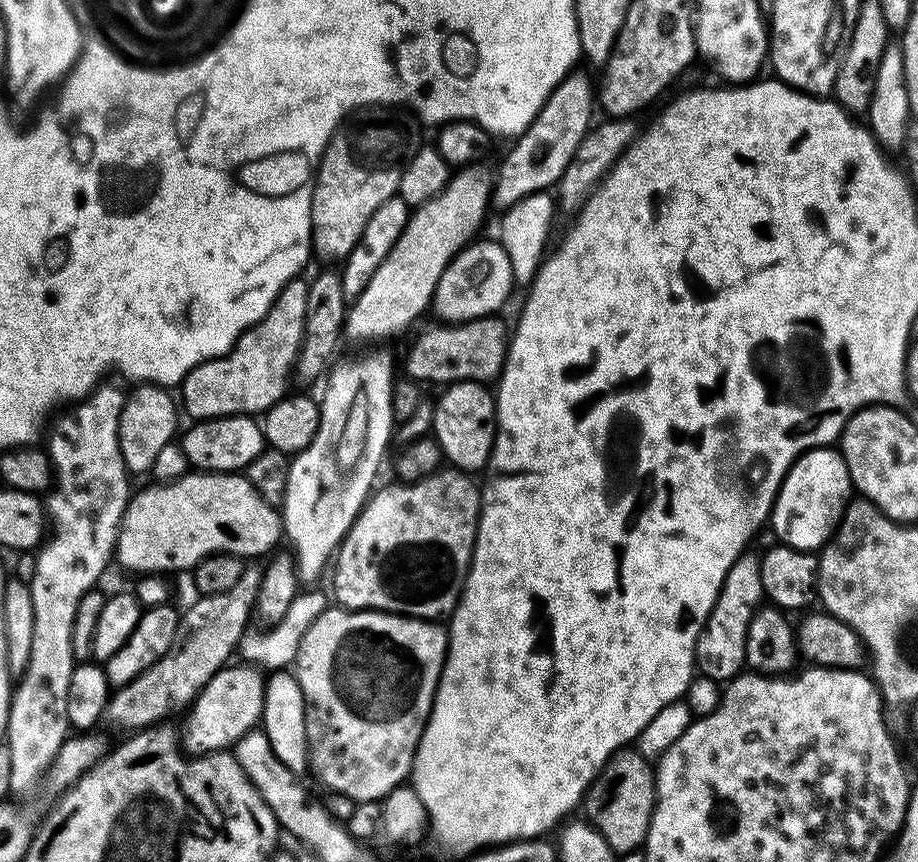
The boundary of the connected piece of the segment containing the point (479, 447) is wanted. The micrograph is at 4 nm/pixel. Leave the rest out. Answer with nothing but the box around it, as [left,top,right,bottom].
[431,380,498,470]

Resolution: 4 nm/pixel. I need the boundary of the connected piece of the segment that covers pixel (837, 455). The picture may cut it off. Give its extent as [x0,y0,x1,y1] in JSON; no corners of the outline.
[770,446,853,554]

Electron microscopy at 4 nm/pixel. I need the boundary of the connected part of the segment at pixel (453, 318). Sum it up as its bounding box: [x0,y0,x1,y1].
[431,240,514,324]

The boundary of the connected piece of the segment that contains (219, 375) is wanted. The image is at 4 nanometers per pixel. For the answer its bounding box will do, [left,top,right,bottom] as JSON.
[178,278,308,421]

